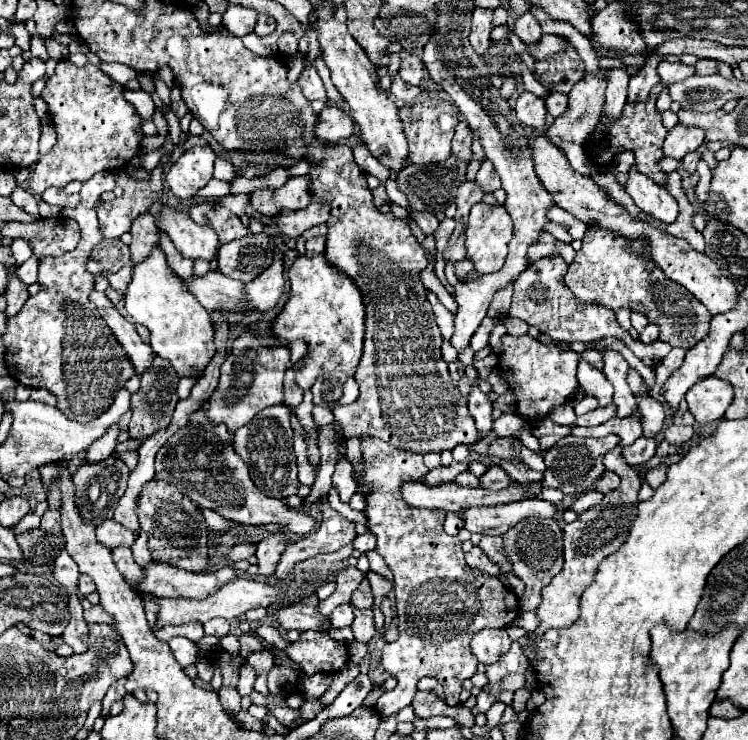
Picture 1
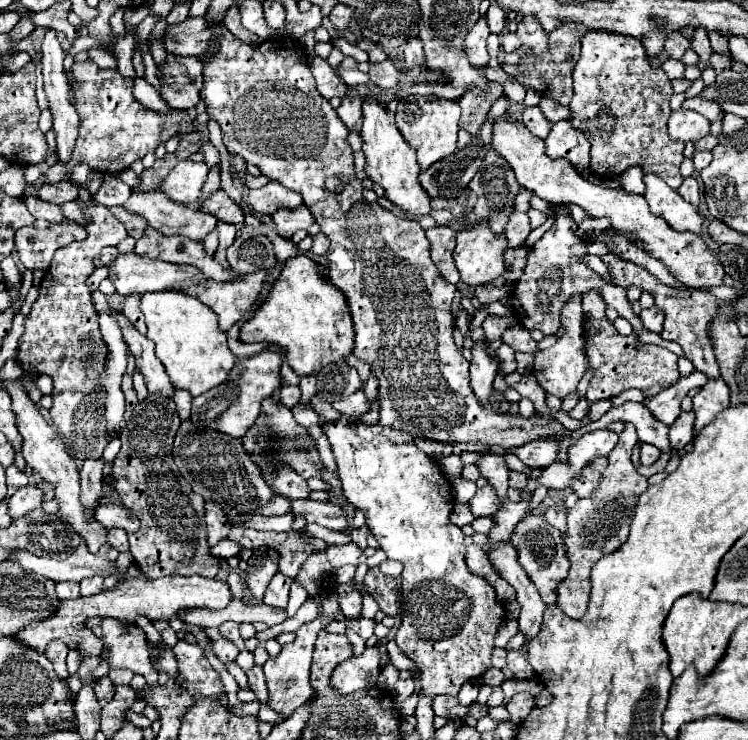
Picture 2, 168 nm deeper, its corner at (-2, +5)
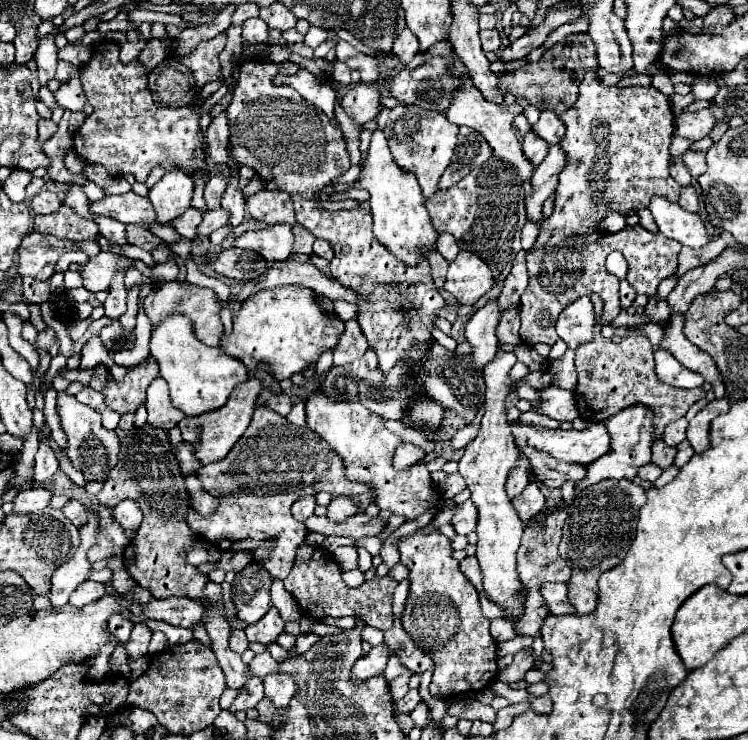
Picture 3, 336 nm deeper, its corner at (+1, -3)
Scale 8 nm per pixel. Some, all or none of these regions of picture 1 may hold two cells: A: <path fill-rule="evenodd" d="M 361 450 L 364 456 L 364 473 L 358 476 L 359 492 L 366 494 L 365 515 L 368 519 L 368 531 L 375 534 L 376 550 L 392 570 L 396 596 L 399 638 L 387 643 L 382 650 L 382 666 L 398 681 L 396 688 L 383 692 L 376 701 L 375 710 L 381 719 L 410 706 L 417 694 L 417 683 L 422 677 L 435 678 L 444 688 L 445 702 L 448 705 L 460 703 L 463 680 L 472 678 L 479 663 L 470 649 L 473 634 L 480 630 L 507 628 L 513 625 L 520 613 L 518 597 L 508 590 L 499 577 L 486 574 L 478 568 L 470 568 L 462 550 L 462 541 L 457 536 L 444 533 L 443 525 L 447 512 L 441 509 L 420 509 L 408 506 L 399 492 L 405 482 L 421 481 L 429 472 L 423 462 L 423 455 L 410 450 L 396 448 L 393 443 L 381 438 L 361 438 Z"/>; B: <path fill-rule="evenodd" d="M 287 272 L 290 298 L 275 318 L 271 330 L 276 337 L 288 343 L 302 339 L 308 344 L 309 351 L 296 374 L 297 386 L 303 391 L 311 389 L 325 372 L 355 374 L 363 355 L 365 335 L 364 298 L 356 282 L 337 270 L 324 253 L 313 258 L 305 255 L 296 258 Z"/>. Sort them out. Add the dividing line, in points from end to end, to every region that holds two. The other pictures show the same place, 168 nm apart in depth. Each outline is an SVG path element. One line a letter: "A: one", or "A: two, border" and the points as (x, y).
A: one
B: one

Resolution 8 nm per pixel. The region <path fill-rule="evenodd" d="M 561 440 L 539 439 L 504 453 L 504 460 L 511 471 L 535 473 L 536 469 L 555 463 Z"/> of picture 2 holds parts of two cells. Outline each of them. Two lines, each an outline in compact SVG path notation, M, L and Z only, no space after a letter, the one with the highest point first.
M539 439L526 443L522 447L509 450L513 453L527 468L538 469L542 466L555 463L558 454L558 445L561 440L556 439Z
M507 451L504 453L504 460L506 461L506 464L510 467L511 471L518 471L518 472L525 472L527 475L531 475L535 473L536 469L533 468L527 468L522 461L518 459L513 453L510 453L510 451Z

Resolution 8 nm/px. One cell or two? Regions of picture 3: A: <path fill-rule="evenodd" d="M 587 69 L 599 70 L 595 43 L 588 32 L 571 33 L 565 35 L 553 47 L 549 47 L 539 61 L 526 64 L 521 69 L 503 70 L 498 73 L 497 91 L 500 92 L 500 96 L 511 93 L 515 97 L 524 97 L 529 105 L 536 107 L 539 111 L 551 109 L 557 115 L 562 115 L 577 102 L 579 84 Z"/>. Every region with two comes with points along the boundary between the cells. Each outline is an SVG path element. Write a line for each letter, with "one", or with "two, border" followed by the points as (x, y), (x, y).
A: one

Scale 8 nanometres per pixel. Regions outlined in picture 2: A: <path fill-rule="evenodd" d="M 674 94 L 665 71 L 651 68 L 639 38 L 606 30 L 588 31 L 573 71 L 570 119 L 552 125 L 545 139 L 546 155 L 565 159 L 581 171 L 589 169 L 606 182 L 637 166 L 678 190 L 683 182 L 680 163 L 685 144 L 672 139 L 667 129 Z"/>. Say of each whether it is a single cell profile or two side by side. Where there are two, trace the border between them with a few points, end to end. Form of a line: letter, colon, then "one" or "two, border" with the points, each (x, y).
A: two, border (570, 119), (570, 123), (584, 134), (590, 145), (588, 168)

